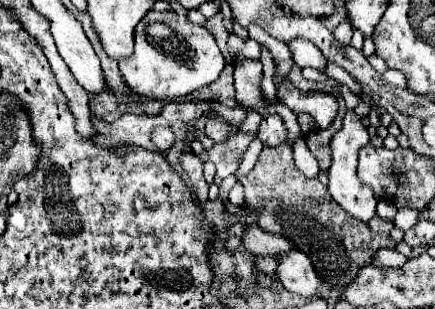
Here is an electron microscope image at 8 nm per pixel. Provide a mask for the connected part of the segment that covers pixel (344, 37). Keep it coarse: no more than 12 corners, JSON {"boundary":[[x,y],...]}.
{"boundary":[[345,18],[335,30],[335,38],[341,44],[351,42],[353,26]]}

